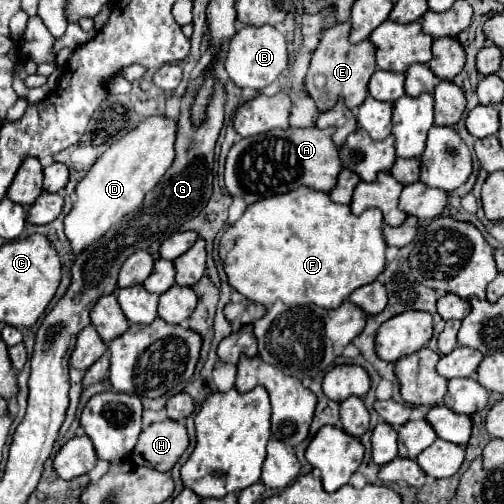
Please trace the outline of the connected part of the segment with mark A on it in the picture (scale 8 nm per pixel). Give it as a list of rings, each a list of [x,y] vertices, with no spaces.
[[[276,129],[264,135],[240,139],[232,145],[226,157],[226,189],[232,197],[242,197],[246,203],[256,203],[260,199],[268,199],[274,195],[282,195],[288,191],[298,189],[300,185],[312,187],[316,191],[330,193],[336,183],[338,175],[344,169],[340,159],[340,149],[332,141],[334,129]]]

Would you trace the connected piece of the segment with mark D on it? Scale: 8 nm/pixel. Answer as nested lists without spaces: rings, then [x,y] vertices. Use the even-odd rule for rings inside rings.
[[[150,117],[142,121],[134,131],[124,135],[124,139],[116,141],[84,175],[84,179],[76,185],[76,199],[72,211],[64,217],[64,233],[72,245],[74,255],[80,255],[88,245],[98,241],[108,229],[118,225],[128,213],[136,211],[148,191],[162,179],[164,171],[172,165],[174,159],[174,141],[176,141],[176,123],[166,117]]]

